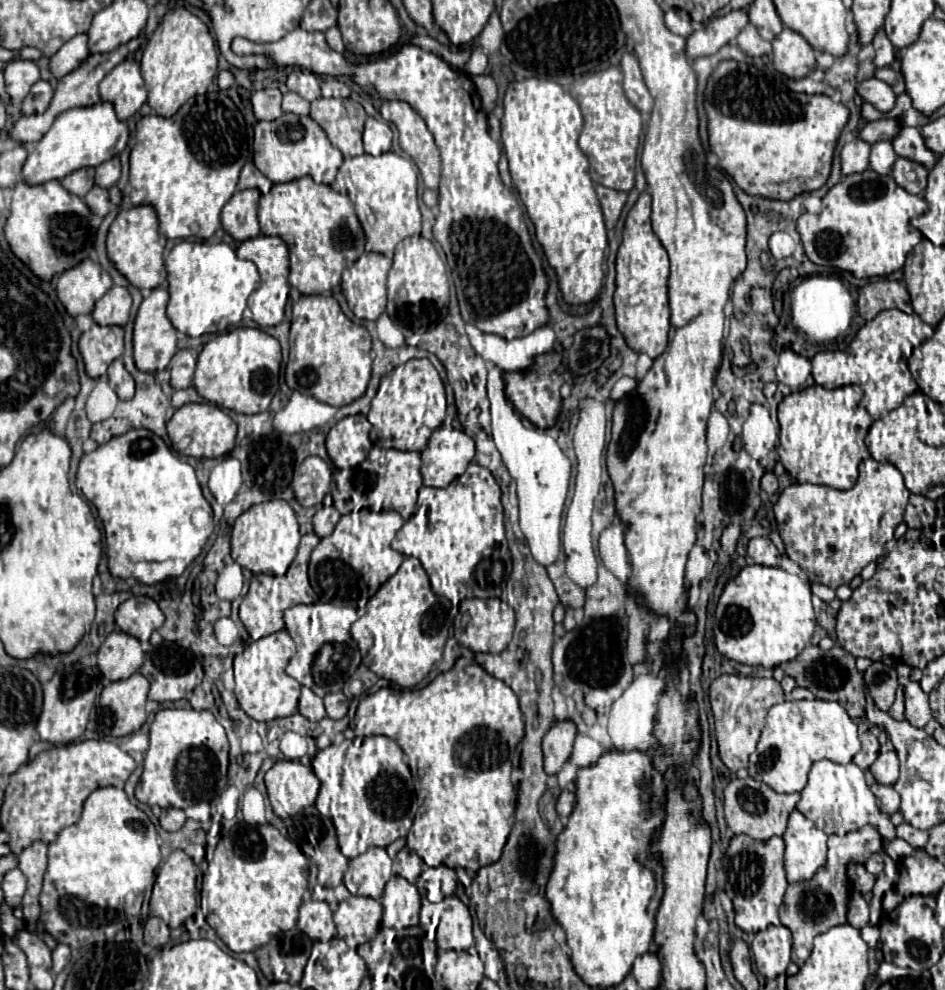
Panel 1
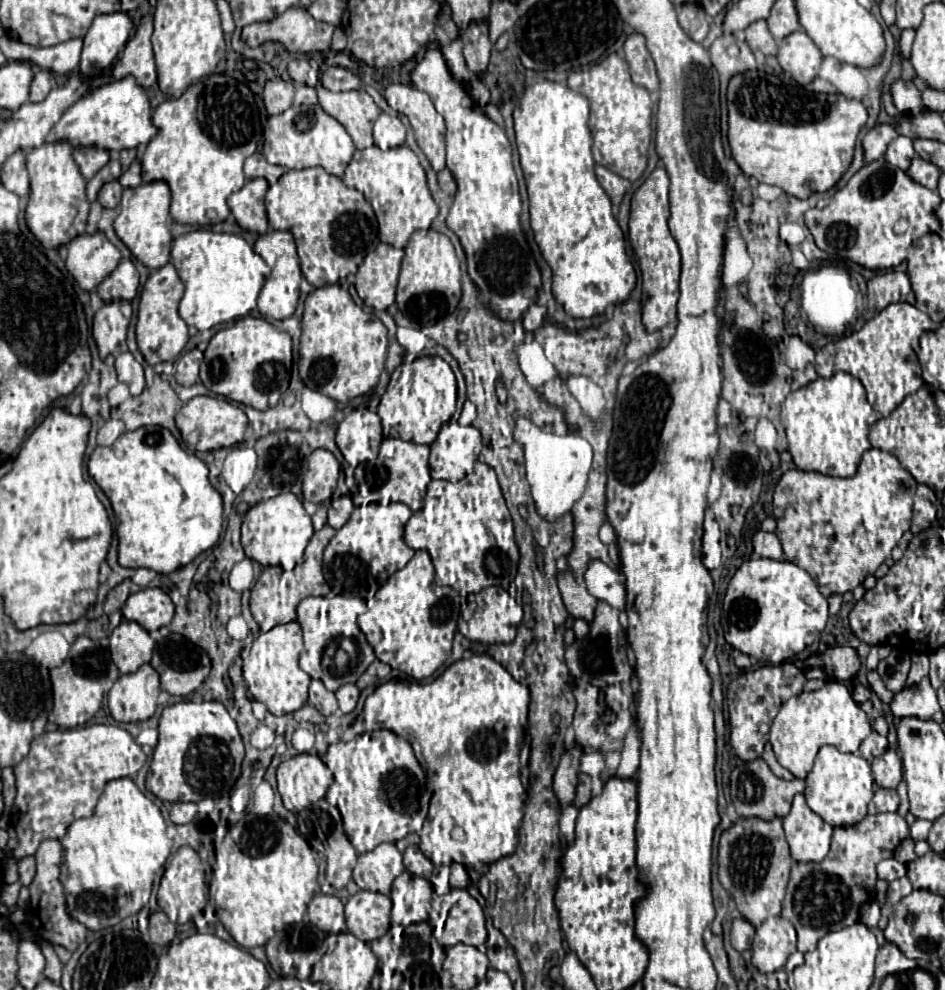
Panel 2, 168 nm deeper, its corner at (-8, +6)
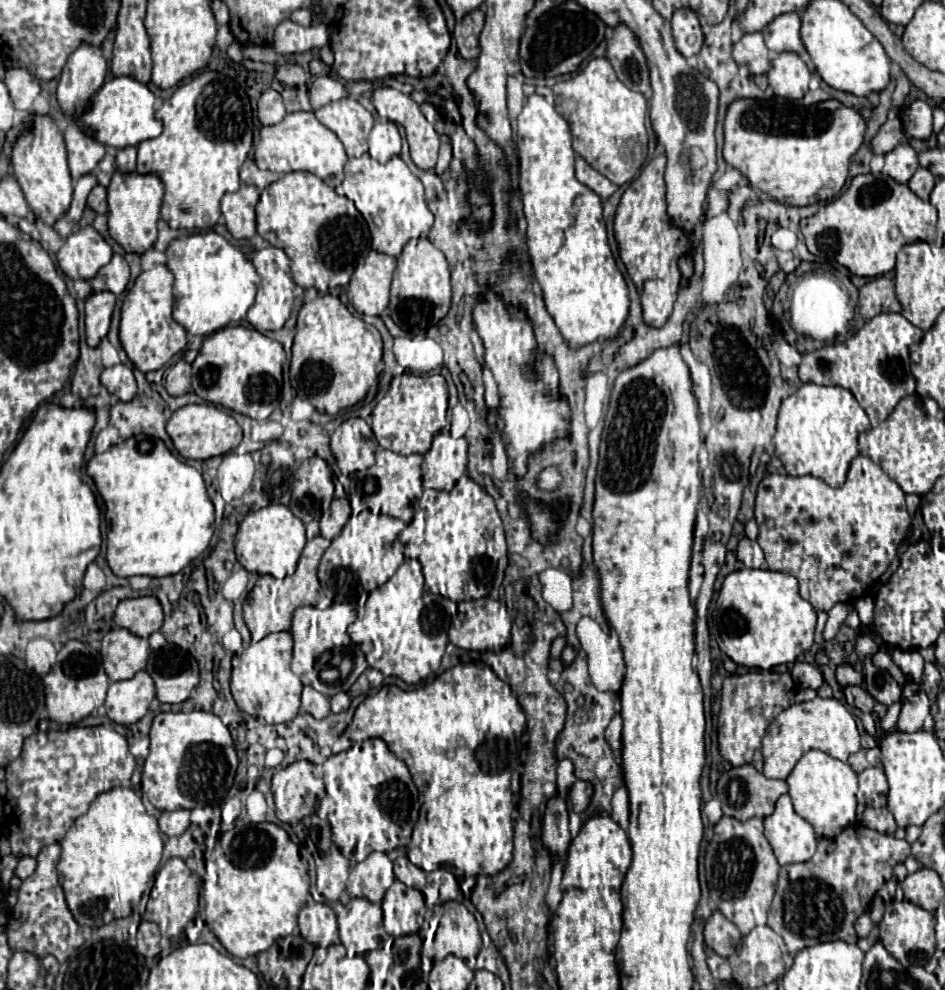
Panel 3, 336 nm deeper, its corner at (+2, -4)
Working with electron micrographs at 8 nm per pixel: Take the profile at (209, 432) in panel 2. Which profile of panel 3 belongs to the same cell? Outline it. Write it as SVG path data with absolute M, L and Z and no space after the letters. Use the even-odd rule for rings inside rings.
M188 404L182 406L172 414L172 418L166 424L166 432L170 434L172 442L176 444L176 450L184 458L192 460L208 460L214 456L228 454L236 450L236 446L242 442L242 428L238 422L224 410L220 410L214 404Z

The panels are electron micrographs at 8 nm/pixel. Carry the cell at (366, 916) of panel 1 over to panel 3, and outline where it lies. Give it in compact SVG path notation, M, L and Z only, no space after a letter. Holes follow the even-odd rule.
M352 898L346 910L338 916L338 930L340 930L340 942L346 946L348 956L362 956L380 944L380 932L382 932L383 911L380 904L372 904L366 898Z

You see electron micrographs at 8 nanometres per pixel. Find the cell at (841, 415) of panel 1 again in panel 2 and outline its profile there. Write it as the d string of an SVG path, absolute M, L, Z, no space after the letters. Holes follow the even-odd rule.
M836 372L830 378L816 378L808 386L790 392L782 404L780 418L790 444L788 452L800 470L848 478L856 474L862 454L870 448L870 426L882 416L868 404L866 390L858 378Z

